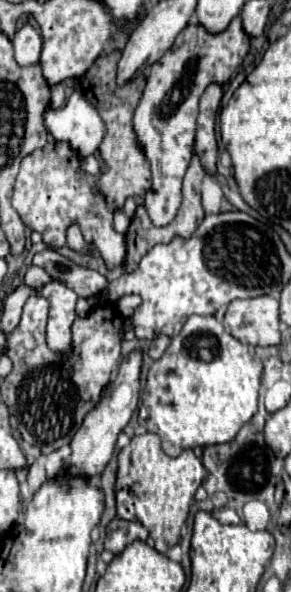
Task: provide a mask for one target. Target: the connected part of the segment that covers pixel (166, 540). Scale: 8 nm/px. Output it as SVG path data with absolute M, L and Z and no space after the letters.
M152 432L142 436L134 436L128 446L124 446L118 454L118 478L116 478L116 506L118 516L124 520L142 522L150 538L154 540L154 548L160 554L166 554L170 560L180 562L182 552L178 544L180 528L188 518L190 504L198 486L208 476L208 470L202 466L200 458L194 456L192 450L184 450L180 456L170 458L164 454L160 446L160 438Z

